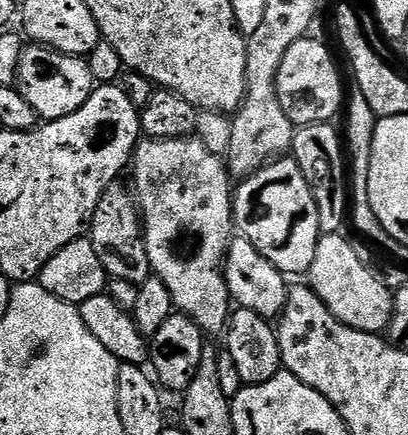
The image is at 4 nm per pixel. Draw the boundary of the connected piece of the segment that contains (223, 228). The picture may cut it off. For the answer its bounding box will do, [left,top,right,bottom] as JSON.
[133,136,233,324]

